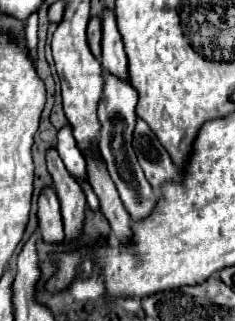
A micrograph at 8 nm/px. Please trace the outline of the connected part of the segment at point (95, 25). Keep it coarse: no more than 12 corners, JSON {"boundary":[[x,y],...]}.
{"boundary":[[90,18],[88,42],[92,54],[100,60],[102,18]]}

